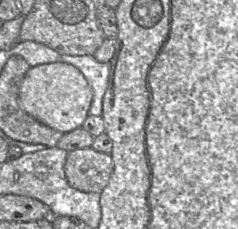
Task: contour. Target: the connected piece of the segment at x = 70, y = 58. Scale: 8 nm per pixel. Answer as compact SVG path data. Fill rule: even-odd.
M61 55L61 61L75 66L89 83L93 98L89 115L102 116L103 97L108 86L110 63L97 61L92 55Z

